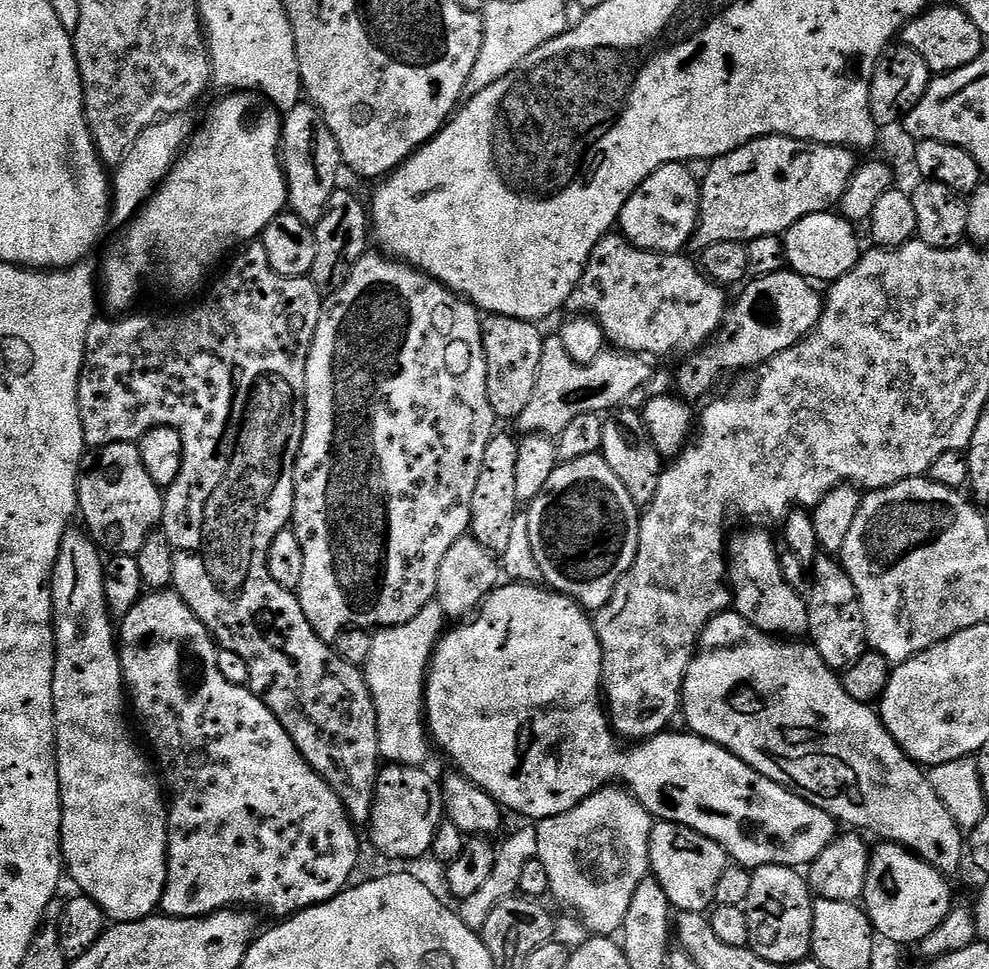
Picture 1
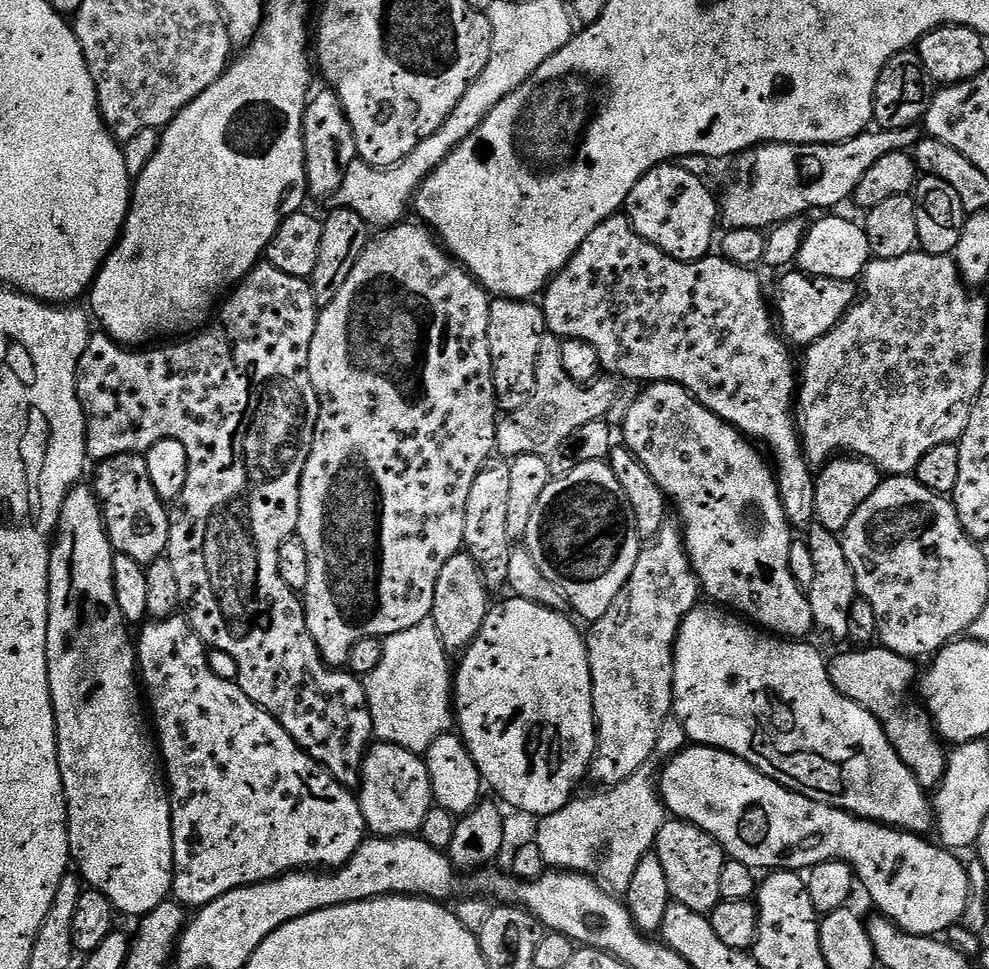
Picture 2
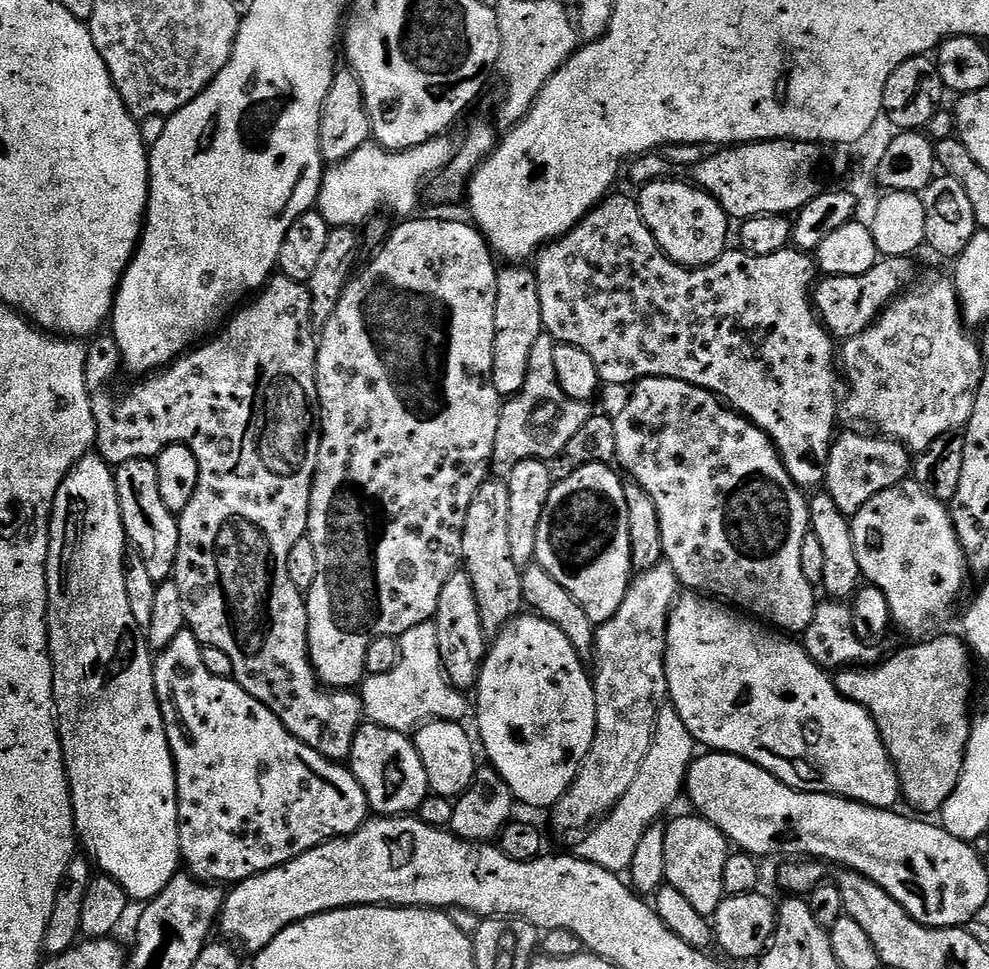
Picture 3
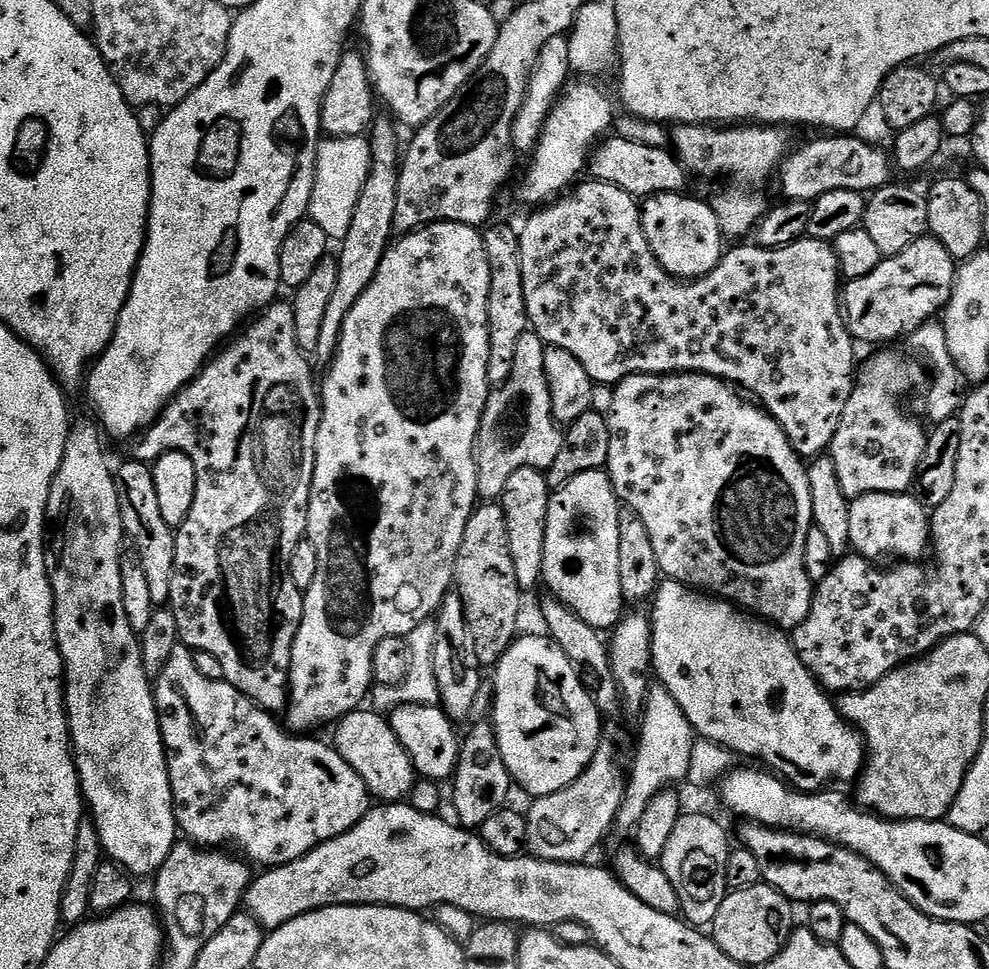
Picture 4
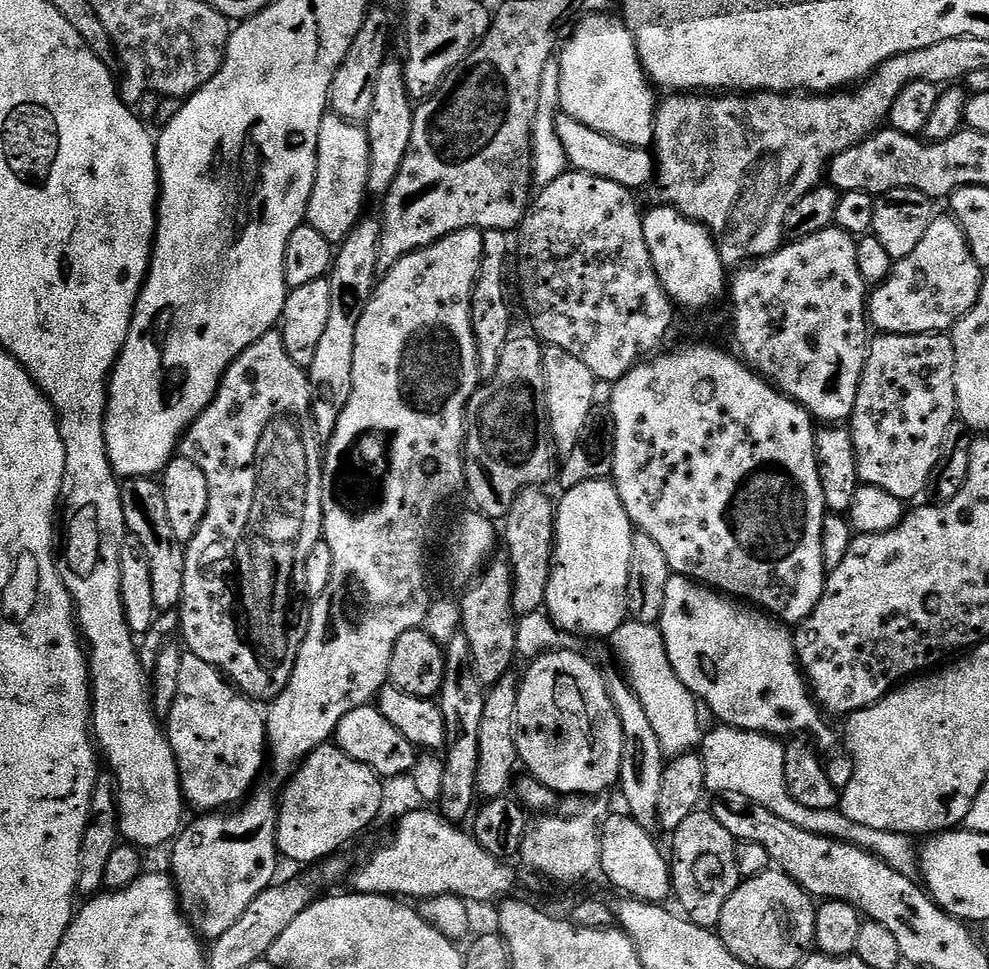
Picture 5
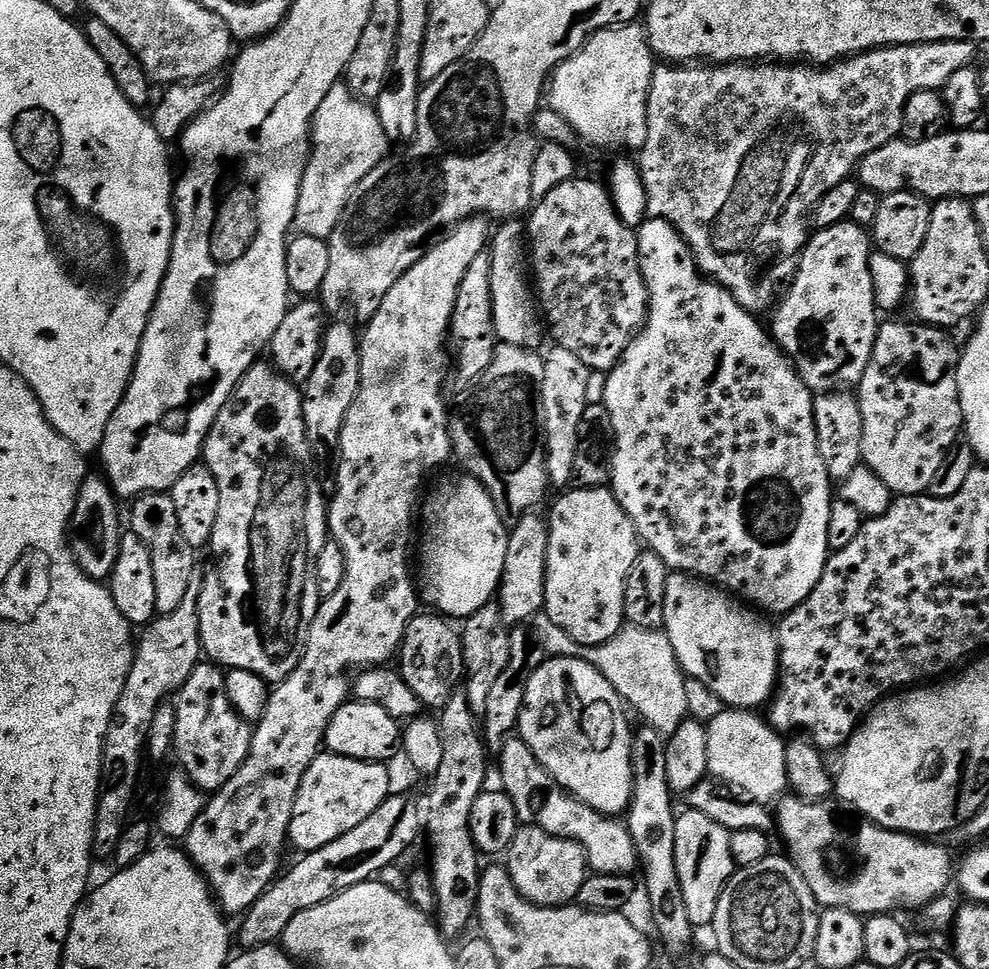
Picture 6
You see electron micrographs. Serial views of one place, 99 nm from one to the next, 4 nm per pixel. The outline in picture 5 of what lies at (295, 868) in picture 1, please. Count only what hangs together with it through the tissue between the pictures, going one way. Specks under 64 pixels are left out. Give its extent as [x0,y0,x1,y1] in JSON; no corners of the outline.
[166,654,385,866]

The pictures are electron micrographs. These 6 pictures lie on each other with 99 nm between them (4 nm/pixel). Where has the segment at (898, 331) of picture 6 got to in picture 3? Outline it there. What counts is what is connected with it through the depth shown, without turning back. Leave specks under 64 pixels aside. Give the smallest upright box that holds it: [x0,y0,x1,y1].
[823,430,910,518]

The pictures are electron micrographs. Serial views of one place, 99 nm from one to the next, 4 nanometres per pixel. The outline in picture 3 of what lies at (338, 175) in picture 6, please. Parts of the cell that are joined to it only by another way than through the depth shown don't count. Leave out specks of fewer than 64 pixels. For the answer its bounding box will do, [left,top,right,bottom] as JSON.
[318,135,454,229]

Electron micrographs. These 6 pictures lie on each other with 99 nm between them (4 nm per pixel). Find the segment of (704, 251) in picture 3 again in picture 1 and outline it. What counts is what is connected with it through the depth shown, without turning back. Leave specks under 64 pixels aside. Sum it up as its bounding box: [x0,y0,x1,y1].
[618,163,701,254]

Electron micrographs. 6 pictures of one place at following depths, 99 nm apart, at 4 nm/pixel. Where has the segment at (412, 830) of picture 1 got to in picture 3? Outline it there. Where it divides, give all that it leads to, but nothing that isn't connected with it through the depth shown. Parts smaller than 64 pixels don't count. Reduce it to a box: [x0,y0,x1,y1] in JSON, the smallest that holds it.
[350,722,429,817]

